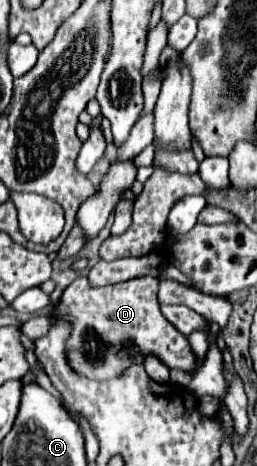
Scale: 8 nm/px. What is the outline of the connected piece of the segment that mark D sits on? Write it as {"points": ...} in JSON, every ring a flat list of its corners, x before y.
{"points":[[78,277,62,295,60,303,50,309,46,315,36,315,22,323,22,333,36,341,48,333,60,321,72,327,72,337,66,341,68,365,74,373,94,381,106,381,118,377,128,367,128,349,140,349,140,357,158,357,168,369,180,369,194,373,198,369,196,357,190,351,188,339,170,325,170,321,160,313,158,299,158,279,156,277,136,277,130,281,92,287,86,277]]}

